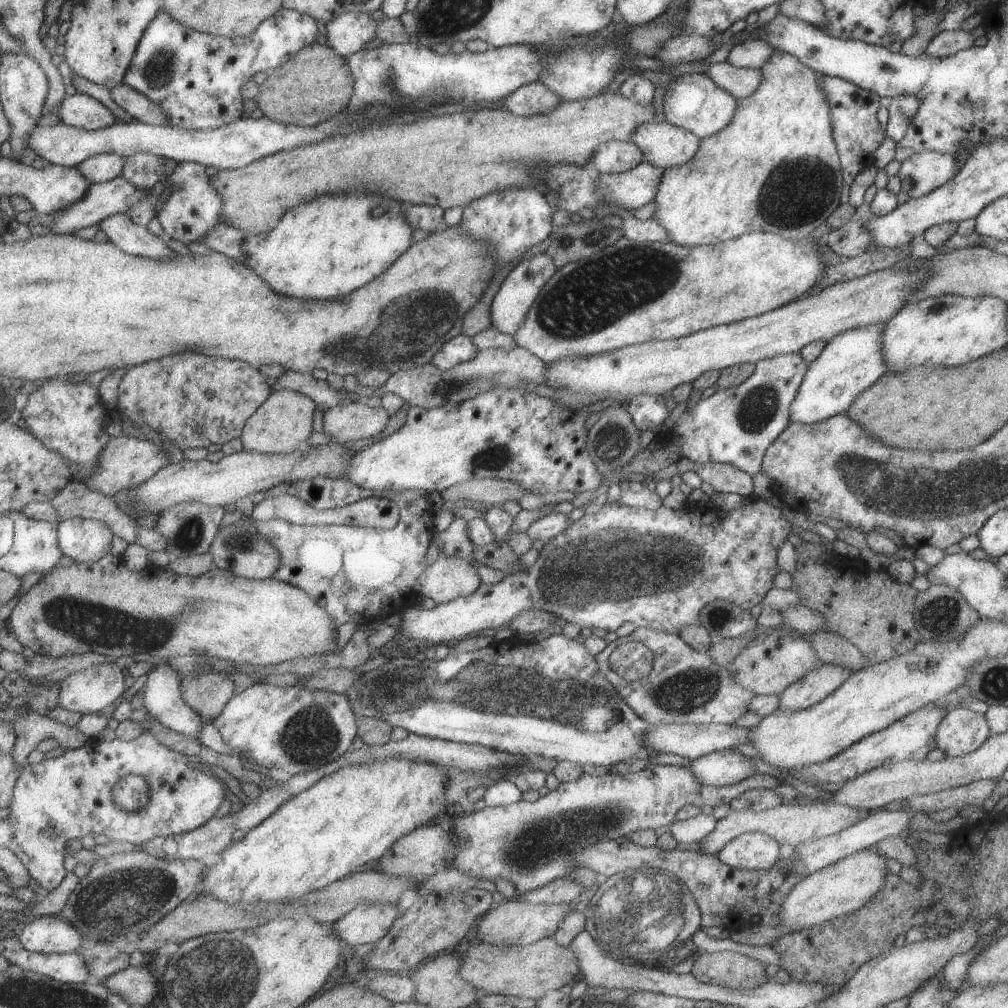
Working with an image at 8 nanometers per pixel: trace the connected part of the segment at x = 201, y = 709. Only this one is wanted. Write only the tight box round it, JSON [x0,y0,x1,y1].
[182,672,235,722]

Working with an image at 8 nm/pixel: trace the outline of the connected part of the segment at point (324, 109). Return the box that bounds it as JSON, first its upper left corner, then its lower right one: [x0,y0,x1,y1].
[255,41,353,127]

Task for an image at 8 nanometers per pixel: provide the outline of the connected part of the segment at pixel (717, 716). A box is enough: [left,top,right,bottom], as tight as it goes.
[595,627,754,724]

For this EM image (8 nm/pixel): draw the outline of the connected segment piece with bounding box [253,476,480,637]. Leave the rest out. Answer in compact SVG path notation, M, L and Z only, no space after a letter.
M325 476L305 478L293 482L289 490L318 511L355 503L365 495L387 498L398 507L398 522L391 529L345 525L296 526L283 519L269 522L253 519L257 530L271 538L271 543L282 556L282 564L273 578L305 591L333 620L336 637L337 628L345 623L352 622L362 627L401 614L404 608L412 607L419 599L430 598L436 604L447 603L472 594L480 586L475 568L465 559L439 553L431 564L427 563L425 555L432 526L425 524L421 516L422 511L431 510L425 490L367 491L351 484L344 476L340 479Z

